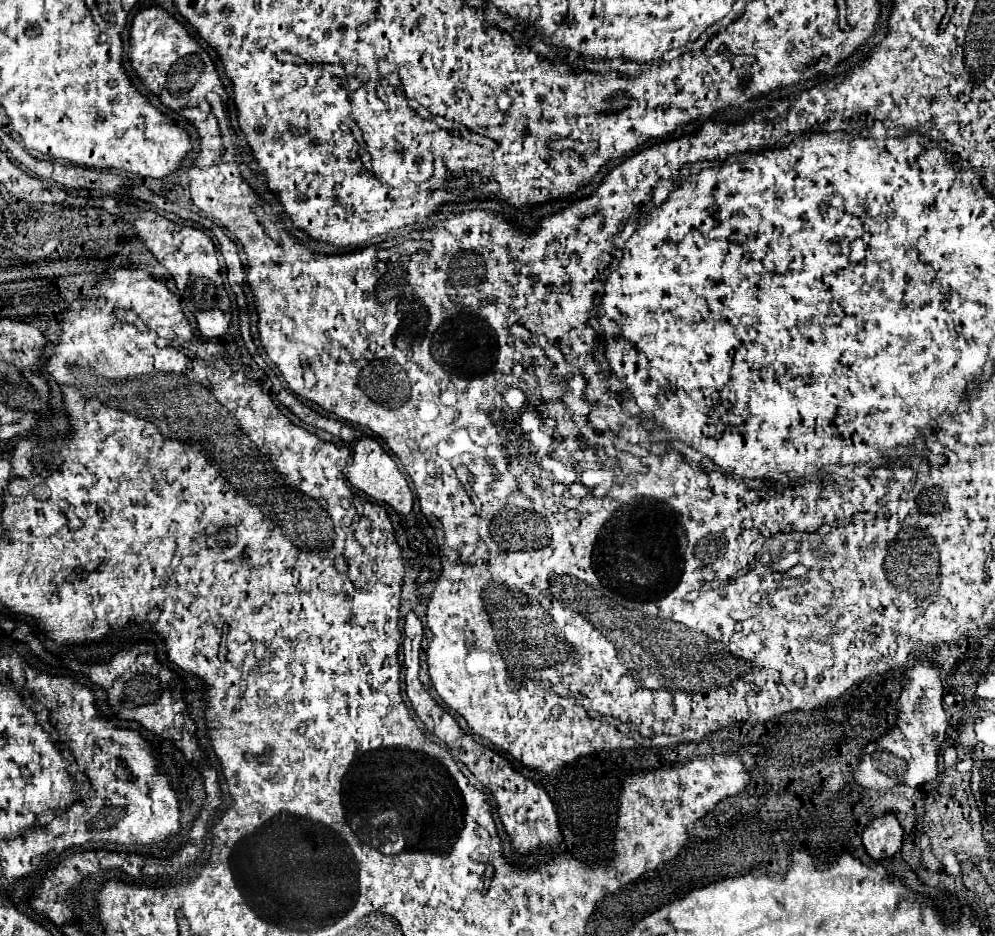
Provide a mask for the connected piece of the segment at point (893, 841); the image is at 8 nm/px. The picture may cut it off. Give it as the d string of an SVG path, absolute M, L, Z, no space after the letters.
M894 814L876 818L862 834L866 852L874 860L892 858L902 848L902 828Z

